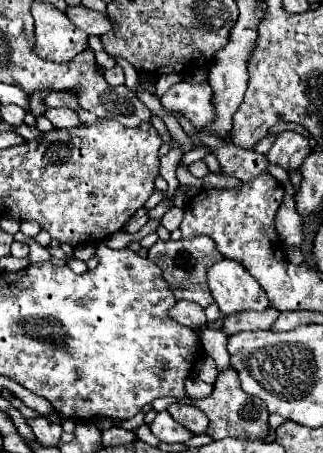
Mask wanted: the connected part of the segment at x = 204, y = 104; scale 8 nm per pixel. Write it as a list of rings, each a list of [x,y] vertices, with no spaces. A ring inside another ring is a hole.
[[[179,82],[171,86],[163,96],[161,104],[165,110],[181,112],[185,118],[191,120],[191,124],[199,130],[207,122],[211,122],[213,112],[211,112],[211,90],[209,84],[189,84],[189,82]]]

